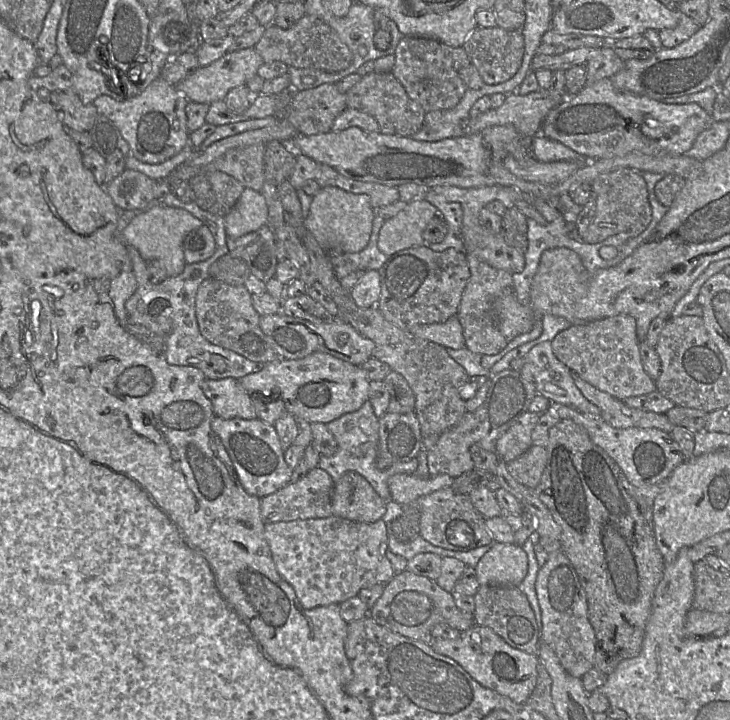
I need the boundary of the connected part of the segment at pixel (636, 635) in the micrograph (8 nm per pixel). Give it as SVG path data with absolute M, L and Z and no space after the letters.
M560 419L549 430L546 450L547 463L533 492L561 528L561 550L573 565L586 594L588 619L596 638L594 667L609 675L621 661L637 657L642 650L652 599L664 571L663 557L654 535L653 503L665 490L667 480L644 486L632 485L619 465L591 441L582 426L570 419Z

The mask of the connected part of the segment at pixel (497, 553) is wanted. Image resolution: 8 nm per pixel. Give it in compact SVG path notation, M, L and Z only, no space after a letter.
M494 542L475 569L480 585L518 587L527 575L528 557L520 545Z

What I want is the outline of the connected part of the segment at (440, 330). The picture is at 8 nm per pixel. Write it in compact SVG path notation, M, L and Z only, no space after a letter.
M454 315L442 323L422 324L410 330L416 337L429 340L445 348L465 348L465 339L462 325Z

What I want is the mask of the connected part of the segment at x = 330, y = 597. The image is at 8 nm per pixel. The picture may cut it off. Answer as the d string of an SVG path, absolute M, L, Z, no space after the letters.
M330 516L328 518L275 522L265 524L264 533L276 569L281 577L292 586L301 606L305 609L331 604L339 605L358 596L362 589L388 583L397 574L387 558L387 526L382 519L373 523L362 523Z

